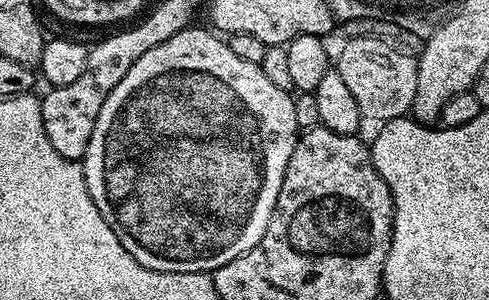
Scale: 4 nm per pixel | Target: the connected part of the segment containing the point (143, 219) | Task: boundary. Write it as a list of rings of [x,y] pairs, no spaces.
[[[197,27],[184,28],[179,34],[167,38],[167,42],[147,50],[147,54],[143,54],[143,58],[139,58],[135,66],[127,70],[127,74],[123,74],[123,82],[119,82],[119,86],[115,86],[115,90],[107,94],[107,102],[103,102],[99,118],[95,118],[95,130],[91,130],[91,142],[87,142],[87,154],[83,161],[87,190],[95,206],[99,206],[99,214],[107,218],[107,226],[115,230],[115,238],[123,242],[127,254],[131,254],[135,262],[160,272],[211,274],[219,266],[227,266],[231,258],[239,258],[244,252],[251,250],[251,246],[255,246],[259,238],[263,238],[267,222],[271,222],[271,214],[283,186],[283,174],[287,170],[291,150],[295,150],[299,135],[295,122],[294,97],[279,90],[275,82],[269,81],[267,74],[263,74],[261,65],[237,57],[220,35],[214,34],[208,27]]]

